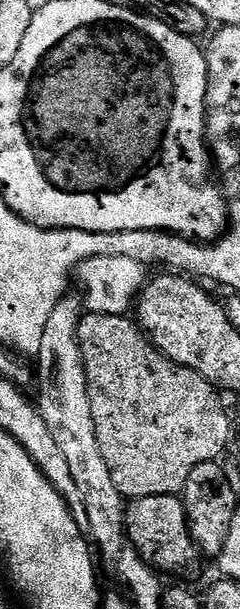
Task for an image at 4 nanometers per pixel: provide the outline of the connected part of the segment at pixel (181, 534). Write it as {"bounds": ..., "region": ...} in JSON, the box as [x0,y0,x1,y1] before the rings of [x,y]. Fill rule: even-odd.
{"bounds":[124,496,196,573],"region":[[[149,496],[130,500],[126,504],[124,536],[129,547],[138,551],[142,561],[159,573],[178,572],[188,567],[196,557],[186,517],[186,505],[178,496]]]}

